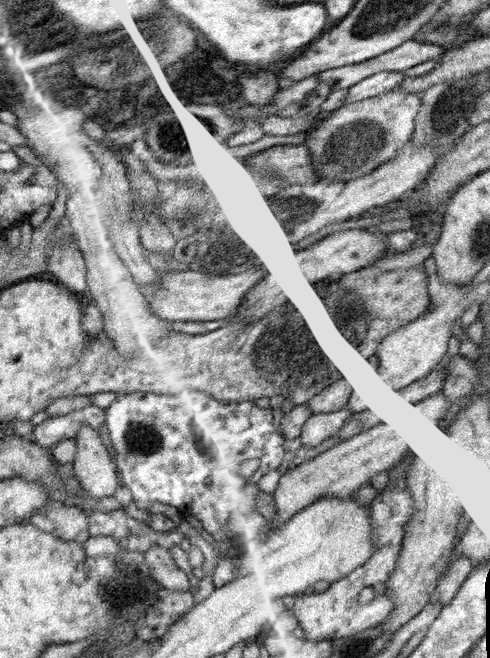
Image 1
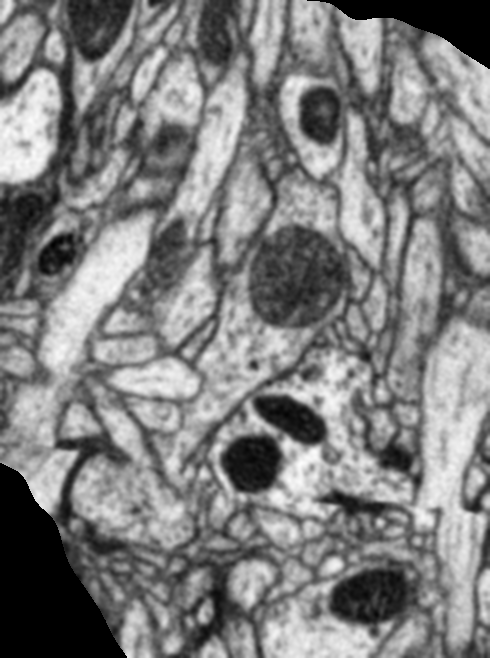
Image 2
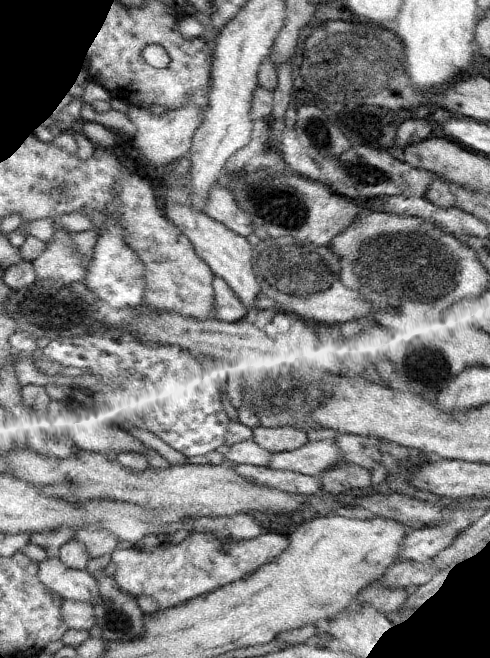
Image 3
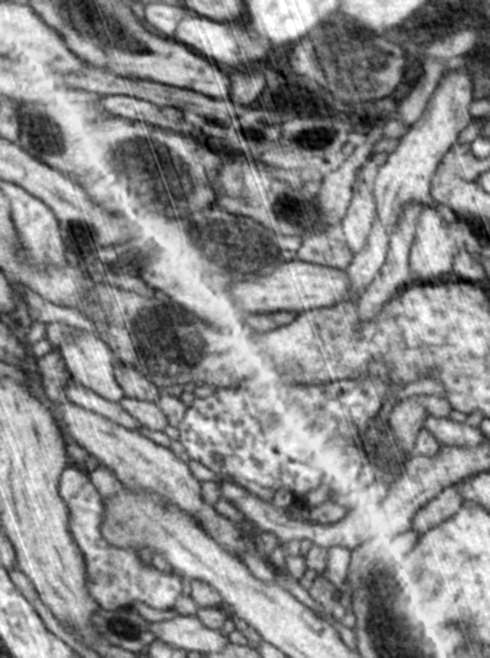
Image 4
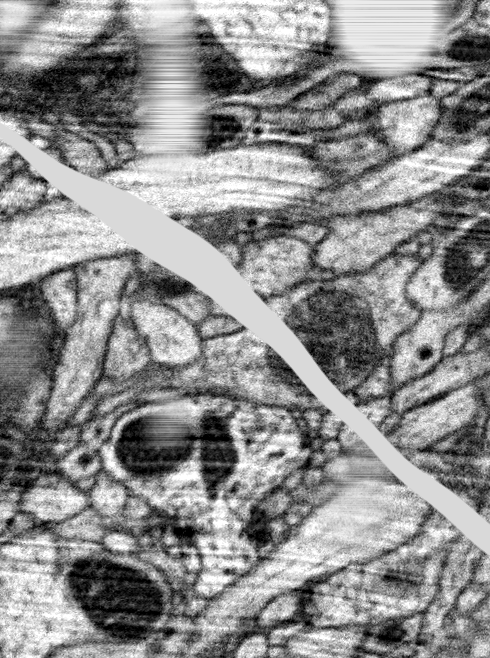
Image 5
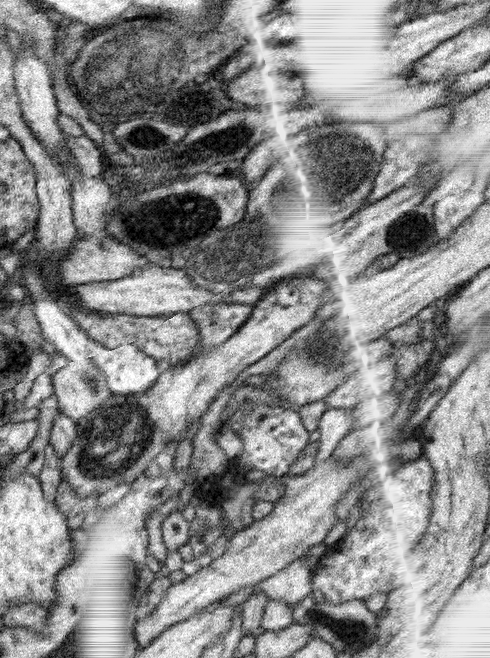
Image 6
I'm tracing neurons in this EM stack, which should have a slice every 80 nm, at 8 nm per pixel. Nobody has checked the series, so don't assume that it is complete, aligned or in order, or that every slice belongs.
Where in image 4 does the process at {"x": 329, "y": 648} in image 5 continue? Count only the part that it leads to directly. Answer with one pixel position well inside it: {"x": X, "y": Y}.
{"x": 186, "y": 632}

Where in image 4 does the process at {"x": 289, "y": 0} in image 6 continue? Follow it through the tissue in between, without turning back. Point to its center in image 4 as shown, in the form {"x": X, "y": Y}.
{"x": 162, "y": 16}

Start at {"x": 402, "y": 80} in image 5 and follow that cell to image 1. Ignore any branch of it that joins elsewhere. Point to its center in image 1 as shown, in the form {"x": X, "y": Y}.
{"x": 376, "y": 85}

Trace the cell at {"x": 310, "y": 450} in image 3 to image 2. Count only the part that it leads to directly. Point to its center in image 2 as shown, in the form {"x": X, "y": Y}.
{"x": 363, "y": 220}

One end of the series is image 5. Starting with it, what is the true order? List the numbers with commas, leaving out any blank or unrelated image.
5, 2, 1, 4, 3, 6

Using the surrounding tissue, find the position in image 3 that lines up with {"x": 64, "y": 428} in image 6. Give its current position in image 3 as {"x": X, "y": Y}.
{"x": 23, "y": 266}

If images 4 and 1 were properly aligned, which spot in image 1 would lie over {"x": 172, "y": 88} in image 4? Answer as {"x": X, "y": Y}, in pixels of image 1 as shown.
{"x": 330, "y": 72}

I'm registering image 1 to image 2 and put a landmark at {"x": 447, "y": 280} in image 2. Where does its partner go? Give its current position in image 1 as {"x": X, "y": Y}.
{"x": 401, "y": 470}

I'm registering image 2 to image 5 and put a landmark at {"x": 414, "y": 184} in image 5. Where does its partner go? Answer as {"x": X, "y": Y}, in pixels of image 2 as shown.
{"x": 230, "y": 117}

